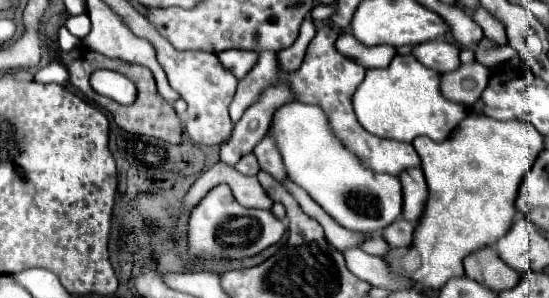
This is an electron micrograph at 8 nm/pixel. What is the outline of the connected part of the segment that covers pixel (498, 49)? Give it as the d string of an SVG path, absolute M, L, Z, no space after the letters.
M504 44L504 46L494 46L494 48L476 48L474 52L476 52L476 60L478 60L480 64L486 64L488 68L500 66L500 64L512 60L512 58L518 54L518 52L514 52L514 48L510 48L508 44Z

